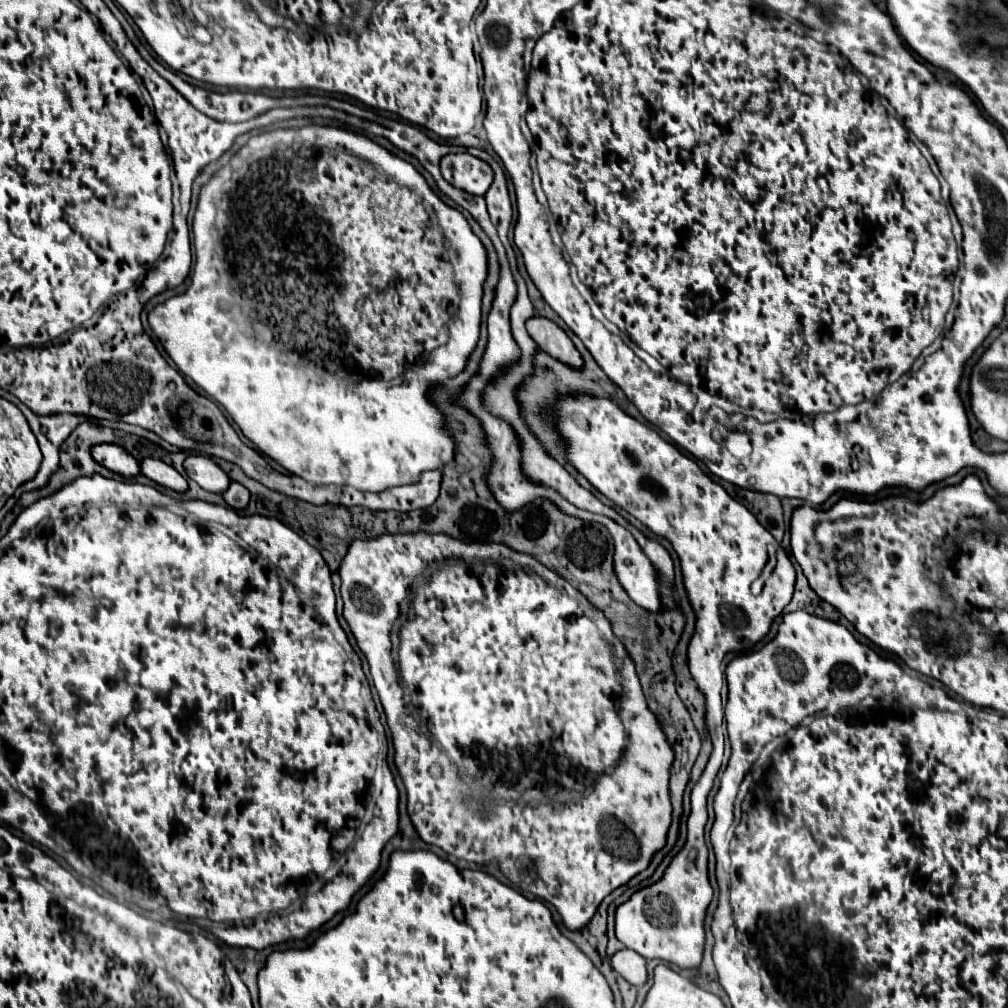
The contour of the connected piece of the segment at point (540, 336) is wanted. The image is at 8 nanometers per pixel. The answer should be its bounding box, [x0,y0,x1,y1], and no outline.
[527,317,583,369]

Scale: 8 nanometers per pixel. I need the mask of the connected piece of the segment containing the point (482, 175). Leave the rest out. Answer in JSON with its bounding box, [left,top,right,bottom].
[441,153,493,195]

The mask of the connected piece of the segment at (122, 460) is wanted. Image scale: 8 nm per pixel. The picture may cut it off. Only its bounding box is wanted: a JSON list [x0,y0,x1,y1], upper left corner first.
[91,443,141,477]

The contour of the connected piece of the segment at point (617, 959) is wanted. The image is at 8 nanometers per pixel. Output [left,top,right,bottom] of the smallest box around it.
[611,949,647,987]

